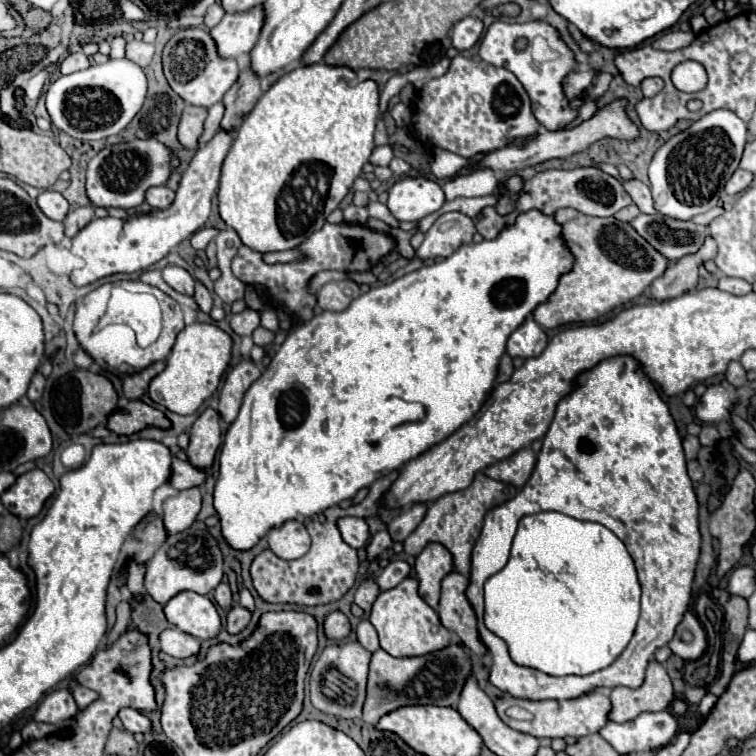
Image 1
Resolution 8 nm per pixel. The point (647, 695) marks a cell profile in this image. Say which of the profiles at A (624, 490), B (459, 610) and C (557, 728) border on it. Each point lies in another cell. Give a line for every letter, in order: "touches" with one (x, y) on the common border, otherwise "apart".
A: touches (640, 685)
B: apart
C: touches (611, 705)

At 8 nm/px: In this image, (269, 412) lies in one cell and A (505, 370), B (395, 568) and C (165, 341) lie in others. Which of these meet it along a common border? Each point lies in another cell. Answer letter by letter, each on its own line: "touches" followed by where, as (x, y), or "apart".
A: touches (498, 367)
B: apart
C: apart

